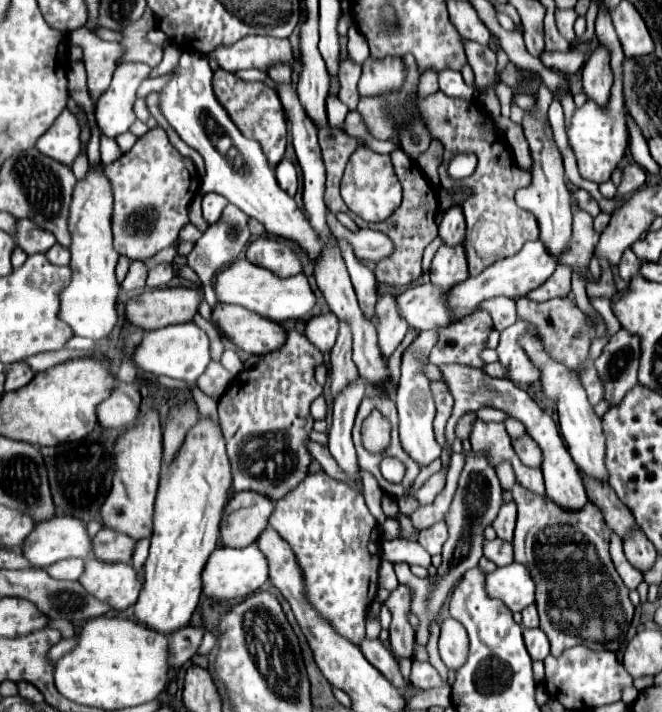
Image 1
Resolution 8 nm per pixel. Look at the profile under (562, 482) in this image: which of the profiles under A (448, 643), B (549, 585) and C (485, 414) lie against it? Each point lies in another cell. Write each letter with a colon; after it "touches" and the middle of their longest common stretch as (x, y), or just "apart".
A: apart
B: touches (563, 506)
C: touches (495, 408)

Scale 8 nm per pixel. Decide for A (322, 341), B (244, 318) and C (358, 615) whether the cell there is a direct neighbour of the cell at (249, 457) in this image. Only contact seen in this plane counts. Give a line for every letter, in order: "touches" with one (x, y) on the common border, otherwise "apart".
A: touches (313, 344)
B: touches (279, 347)
C: touches (293, 489)

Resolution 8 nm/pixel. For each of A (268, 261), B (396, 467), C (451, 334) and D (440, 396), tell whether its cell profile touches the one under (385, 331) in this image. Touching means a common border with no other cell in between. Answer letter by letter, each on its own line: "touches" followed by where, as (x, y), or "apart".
A: apart
B: apart
C: apart
D: apart

